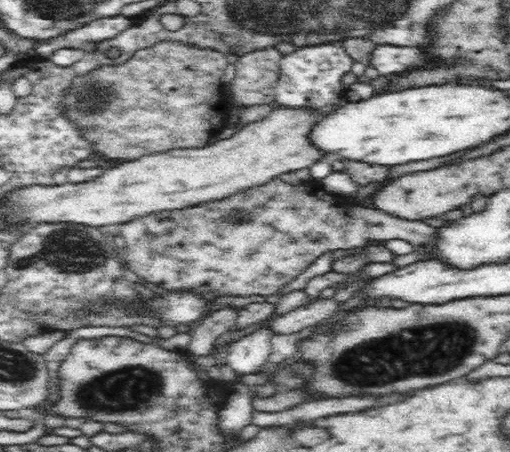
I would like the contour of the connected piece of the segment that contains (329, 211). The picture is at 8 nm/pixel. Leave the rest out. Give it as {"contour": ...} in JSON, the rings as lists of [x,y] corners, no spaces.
{"contour":[[[279,177],[219,200],[149,213],[131,219],[119,228],[127,248],[122,258],[138,277],[149,284],[155,282],[155,288],[197,288],[209,293],[209,297],[275,295],[329,250],[355,250],[388,240],[405,240],[413,246],[426,245],[434,239],[436,232],[436,228],[425,220],[407,220],[377,209],[354,206],[353,202],[331,195],[319,182],[291,185]]]}

